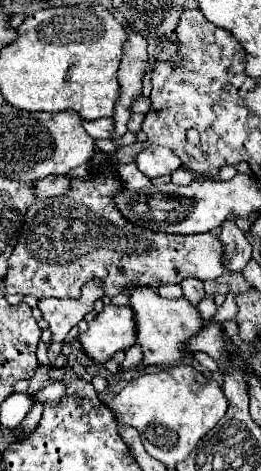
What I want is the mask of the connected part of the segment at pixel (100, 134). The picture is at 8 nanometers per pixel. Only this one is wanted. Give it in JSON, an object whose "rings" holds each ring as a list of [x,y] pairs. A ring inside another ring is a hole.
{"rings":[[[101,118],[101,120],[83,120],[83,128],[93,138],[111,138],[113,132],[113,120]]]}

